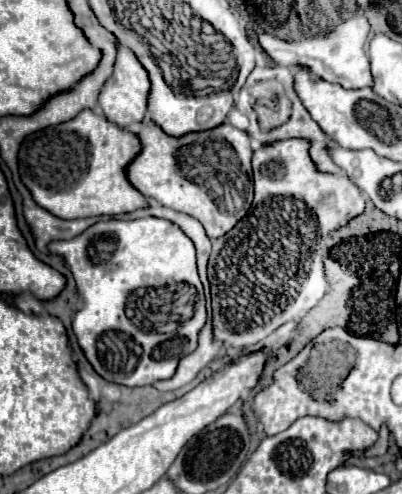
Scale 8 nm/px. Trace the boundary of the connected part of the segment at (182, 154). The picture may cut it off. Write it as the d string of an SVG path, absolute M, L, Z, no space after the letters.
M222 124L214 130L174 138L162 128L144 126L138 136L142 140L142 152L128 166L128 180L144 196L158 200L176 212L194 216L212 240L230 232L246 216L250 200L254 198L254 150L250 146L250 136L244 130Z

